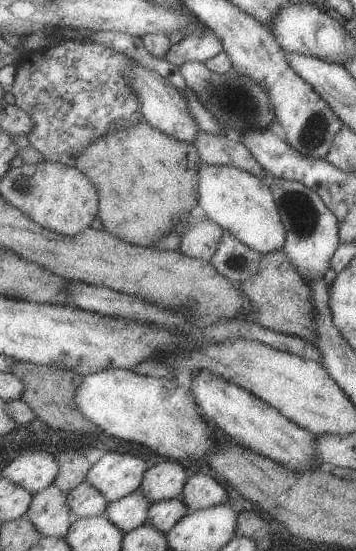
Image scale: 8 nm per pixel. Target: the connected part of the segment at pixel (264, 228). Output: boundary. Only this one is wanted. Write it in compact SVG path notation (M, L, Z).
M201 165L195 185L199 207L206 217L241 243L260 254L278 251L286 241L286 232L268 182L243 169L225 165Z

